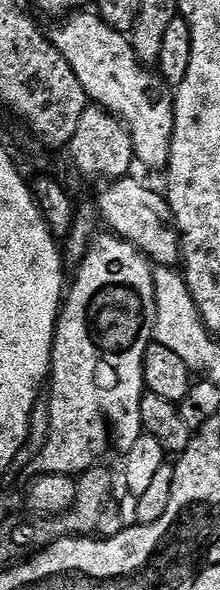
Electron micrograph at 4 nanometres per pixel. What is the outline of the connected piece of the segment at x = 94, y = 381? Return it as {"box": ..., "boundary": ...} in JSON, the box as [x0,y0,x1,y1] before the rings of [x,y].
{"box":[34,234,156,478],"boundary":[[[115,234],[97,235],[88,246],[88,253],[80,261],[75,269],[76,277],[71,277],[70,287],[62,300],[60,316],[56,320],[56,333],[52,339],[52,366],[50,369],[50,388],[52,384],[52,393],[46,396],[48,409],[50,410],[50,434],[46,438],[46,446],[42,446],[42,454],[37,458],[34,468],[37,473],[43,474],[62,474],[73,478],[79,477],[90,468],[97,467],[104,456],[104,451],[108,448],[108,423],[112,423],[112,440],[120,447],[120,450],[126,450],[138,442],[138,438],[144,432],[144,423],[142,422],[142,398],[145,394],[144,387],[144,355],[148,345],[153,343],[154,333],[156,331],[156,299],[154,298],[154,274],[153,263],[144,256],[128,240],[122,240]]]}

